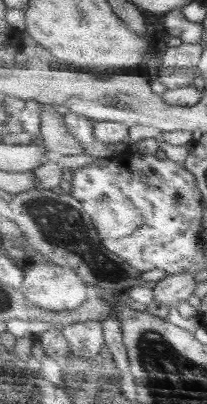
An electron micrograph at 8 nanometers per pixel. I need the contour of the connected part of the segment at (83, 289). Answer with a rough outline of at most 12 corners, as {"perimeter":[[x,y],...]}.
{"perimeter":[[73,267],[26,268],[22,291],[40,307],[76,310],[90,285]]}

